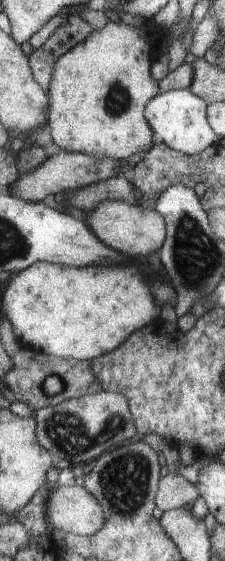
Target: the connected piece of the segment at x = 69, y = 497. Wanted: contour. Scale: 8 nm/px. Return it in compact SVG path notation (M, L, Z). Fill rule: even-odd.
M82 486L56 488L50 492L50 504L46 504L50 524L66 534L92 536L106 526L106 512L94 494Z

